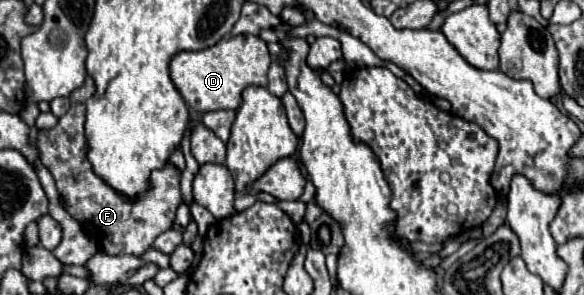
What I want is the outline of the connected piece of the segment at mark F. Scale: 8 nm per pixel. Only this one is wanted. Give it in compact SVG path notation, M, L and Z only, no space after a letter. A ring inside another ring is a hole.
M88 76L80 88L70 94L70 110L58 118L58 124L50 130L38 132L38 148L42 164L50 170L56 180L56 188L64 200L64 210L78 220L98 242L102 252L122 256L142 256L152 248L152 242L166 230L172 228L176 210L182 202L180 194L180 170L166 164L162 170L154 170L150 176L152 188L134 200L120 196L108 184L104 184L94 172L86 158L86 136L84 136L84 114L86 100L94 94L94 80Z

